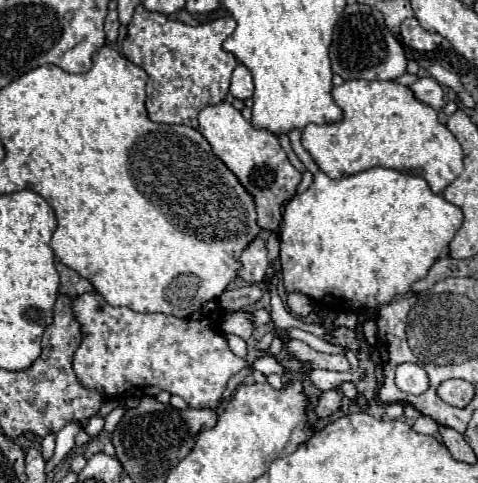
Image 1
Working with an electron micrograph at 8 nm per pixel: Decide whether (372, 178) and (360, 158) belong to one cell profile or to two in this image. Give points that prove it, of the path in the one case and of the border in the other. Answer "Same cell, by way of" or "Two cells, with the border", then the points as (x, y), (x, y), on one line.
Two cells, with the border (340, 178), (354, 175), (373, 167), (384, 167), (385, 169), (399, 171)

